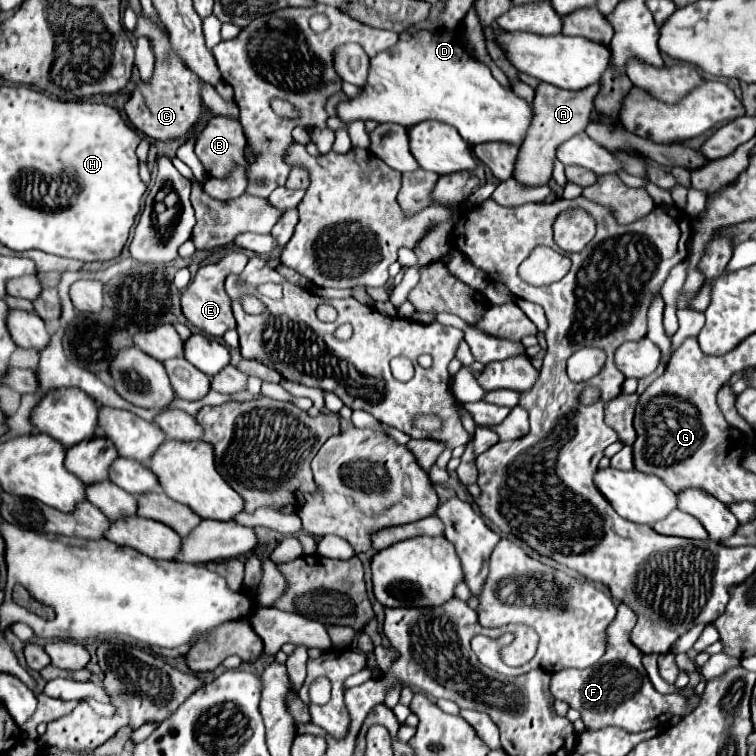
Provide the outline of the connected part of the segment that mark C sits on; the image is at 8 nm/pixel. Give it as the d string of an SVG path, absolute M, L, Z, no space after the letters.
M141 15L137 21L135 37L151 37L153 49L155 49L155 71L149 85L139 83L131 95L131 99L125 103L125 113L133 127L141 131L143 135L151 139L171 141L189 131L189 127L199 119L201 115L201 79L181 63L181 59L171 51L169 39L145 17Z

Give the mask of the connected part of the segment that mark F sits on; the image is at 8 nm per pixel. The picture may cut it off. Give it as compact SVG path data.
M619 605L613 623L609 625L605 639L605 655L589 669L563 669L553 673L551 693L555 699L569 703L581 713L587 729L603 729L609 725L623 727L625 731L647 731L653 727L665 727L671 717L685 717L691 713L689 701L677 693L663 695L651 685L645 667L641 665L643 653L633 647L629 633L635 627L637 615L627 607Z

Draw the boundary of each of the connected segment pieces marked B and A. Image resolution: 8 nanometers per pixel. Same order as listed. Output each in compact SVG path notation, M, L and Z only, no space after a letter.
M213 117L213 119L209 119L207 127L201 133L197 133L197 137L195 137L195 153L201 159L201 163L205 165L207 175L225 177L235 165L245 165L245 157L243 157L245 143L247 143L247 139L245 139L241 123L237 119Z
M541 83L535 91L533 101L533 123L529 123L527 137L521 145L517 163L515 163L515 179L523 185L545 185L551 179L555 151L563 143L563 139L569 139L589 125L589 113L593 111L593 101L599 93L601 85L595 83L593 87L585 87L579 91L567 91L549 83Z

